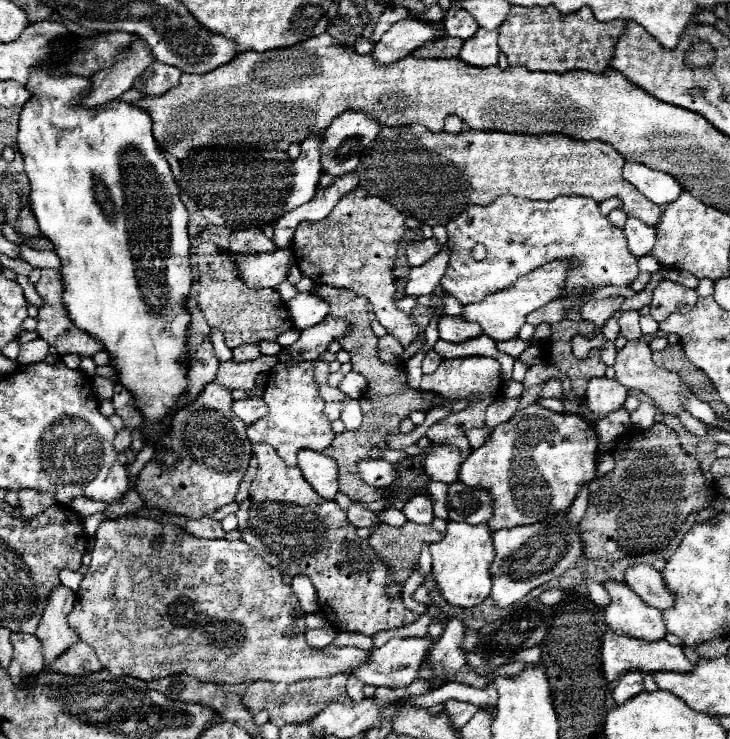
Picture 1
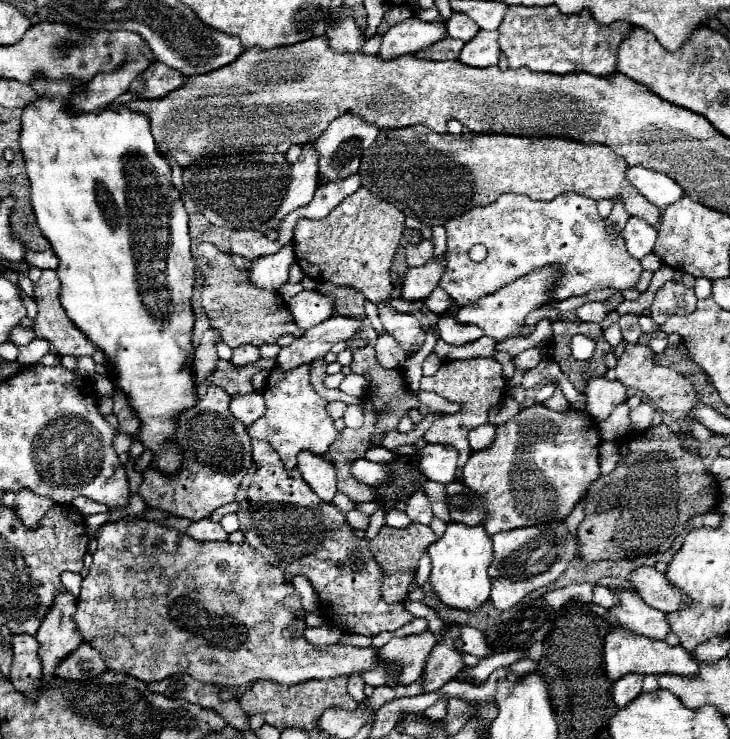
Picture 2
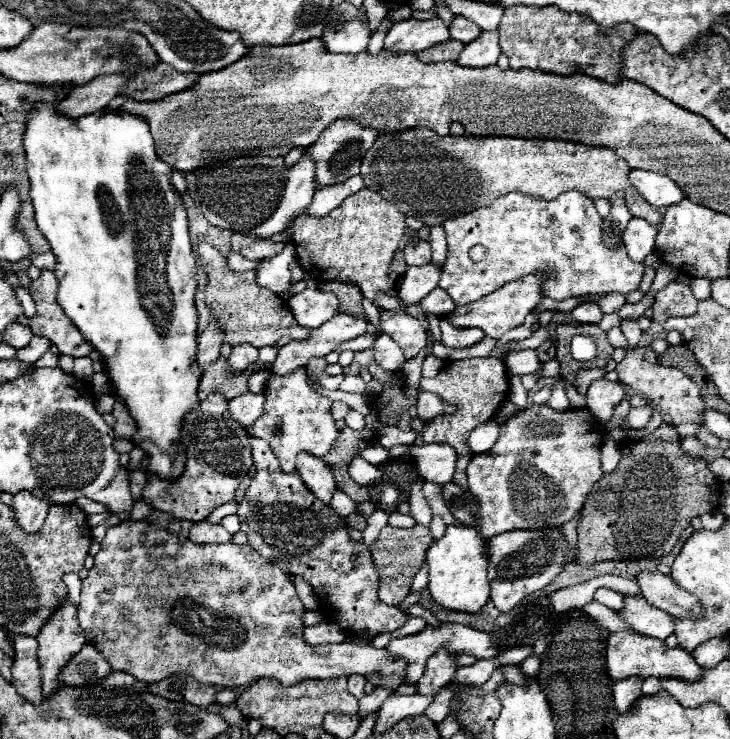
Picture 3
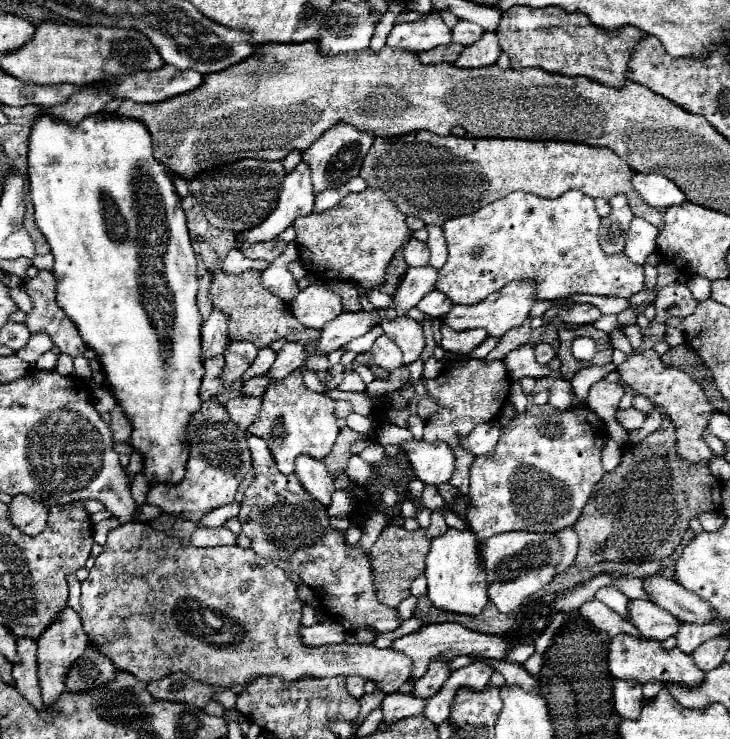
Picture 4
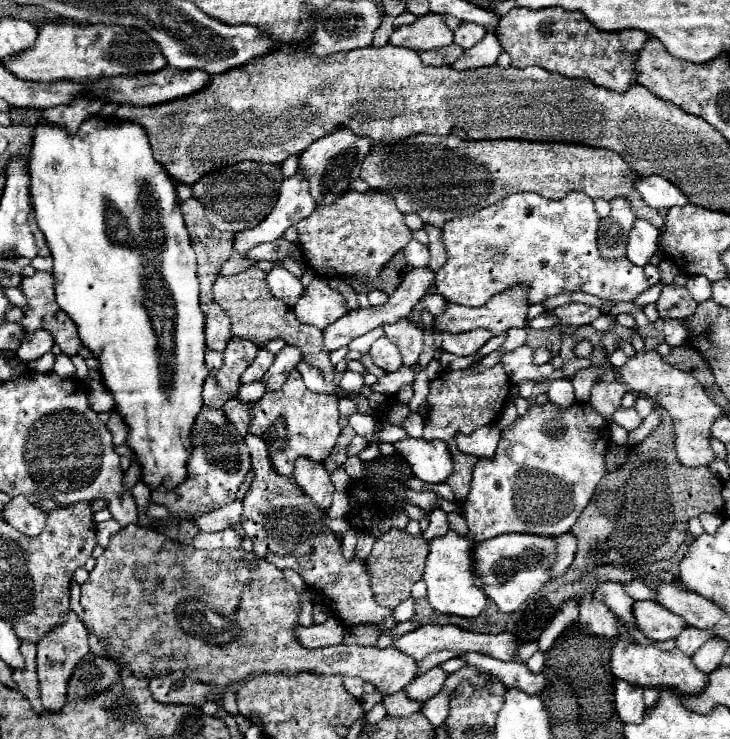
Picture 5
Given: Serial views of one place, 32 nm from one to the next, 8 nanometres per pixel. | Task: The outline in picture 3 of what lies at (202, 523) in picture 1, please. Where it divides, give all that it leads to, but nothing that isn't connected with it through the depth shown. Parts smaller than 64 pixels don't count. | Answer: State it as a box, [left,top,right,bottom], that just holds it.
[190,522,232,544]

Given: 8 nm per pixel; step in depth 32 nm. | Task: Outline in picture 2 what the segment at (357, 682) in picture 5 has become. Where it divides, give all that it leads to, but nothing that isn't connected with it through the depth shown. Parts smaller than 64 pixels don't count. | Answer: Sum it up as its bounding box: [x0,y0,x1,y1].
[348,674,364,702]

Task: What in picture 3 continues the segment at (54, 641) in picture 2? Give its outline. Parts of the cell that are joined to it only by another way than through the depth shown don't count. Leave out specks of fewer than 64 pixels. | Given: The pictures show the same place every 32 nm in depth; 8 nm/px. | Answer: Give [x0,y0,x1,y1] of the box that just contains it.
[36,600,86,698]

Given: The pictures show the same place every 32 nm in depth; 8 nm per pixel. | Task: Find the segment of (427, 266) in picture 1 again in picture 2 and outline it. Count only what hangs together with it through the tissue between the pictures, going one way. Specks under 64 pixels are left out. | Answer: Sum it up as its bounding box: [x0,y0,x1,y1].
[402,258,444,302]

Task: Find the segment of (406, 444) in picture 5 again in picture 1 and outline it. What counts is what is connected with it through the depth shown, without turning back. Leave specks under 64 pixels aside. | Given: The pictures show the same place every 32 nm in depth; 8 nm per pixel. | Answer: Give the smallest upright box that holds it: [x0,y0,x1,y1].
[424,446,460,482]

